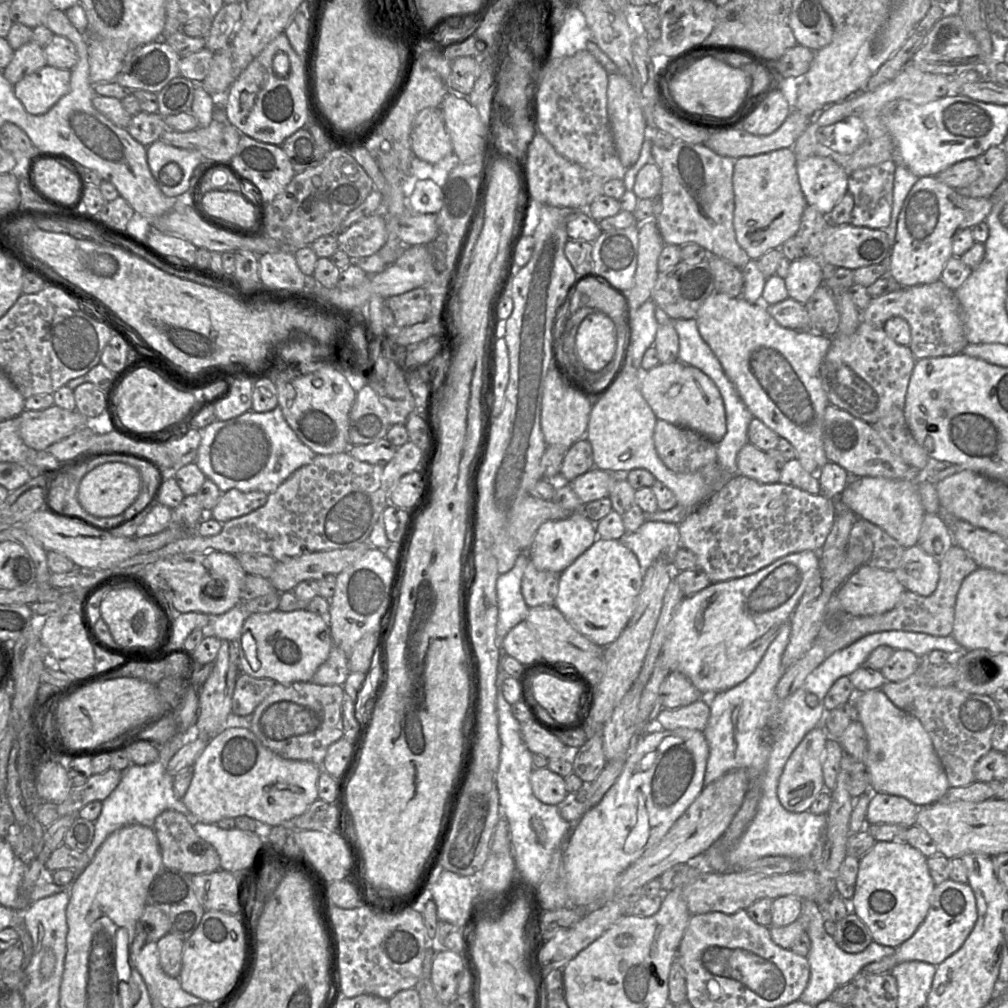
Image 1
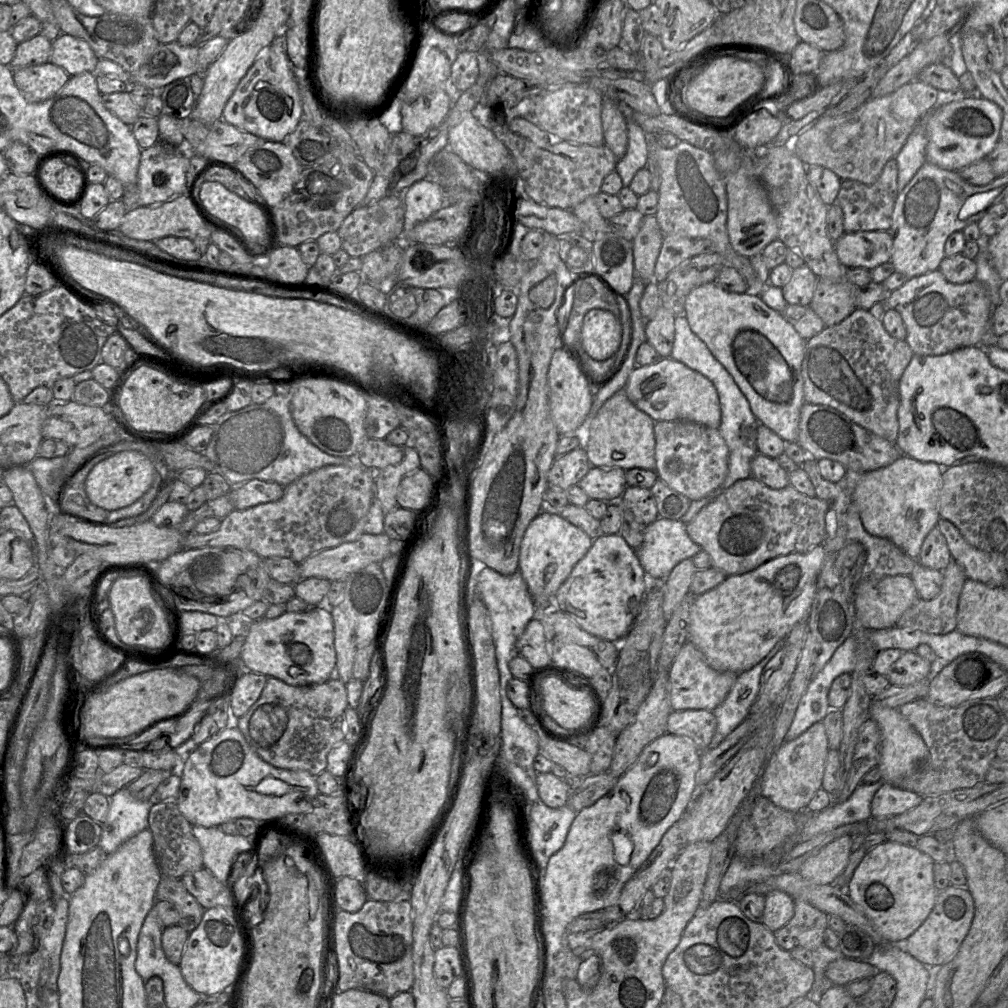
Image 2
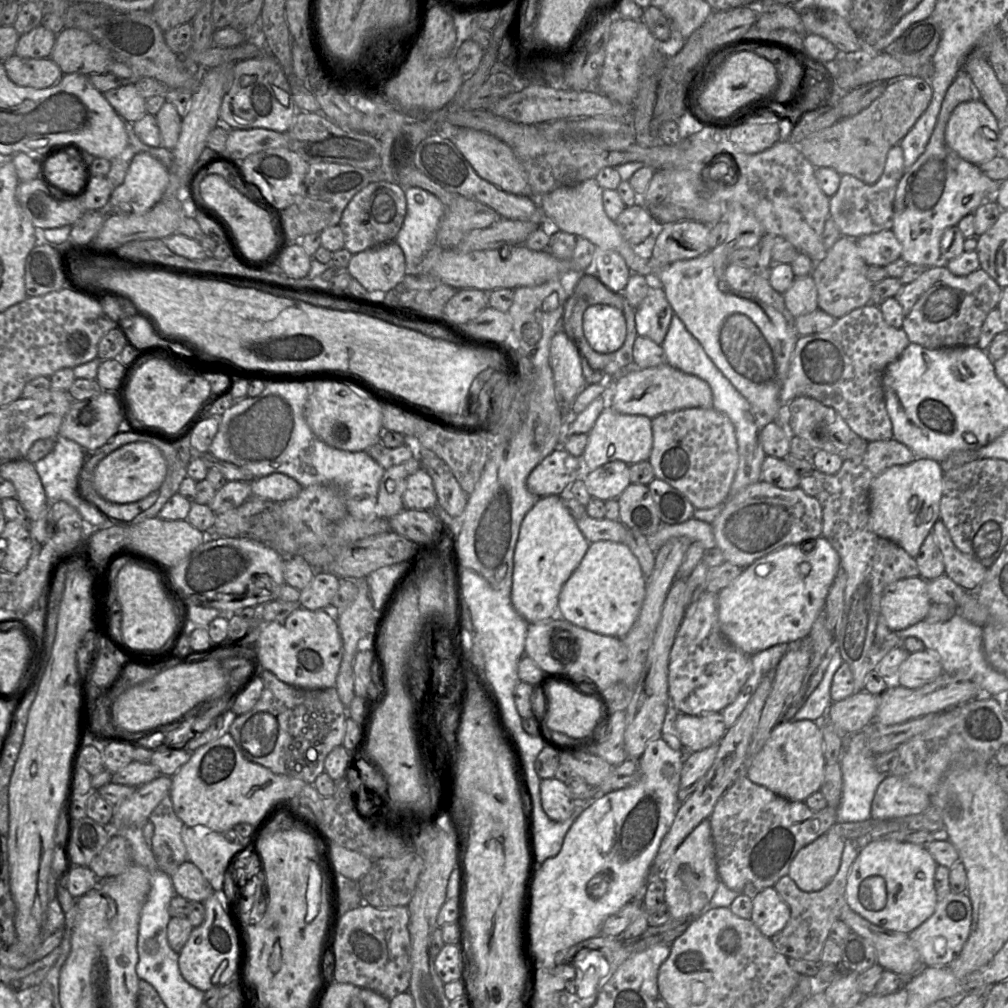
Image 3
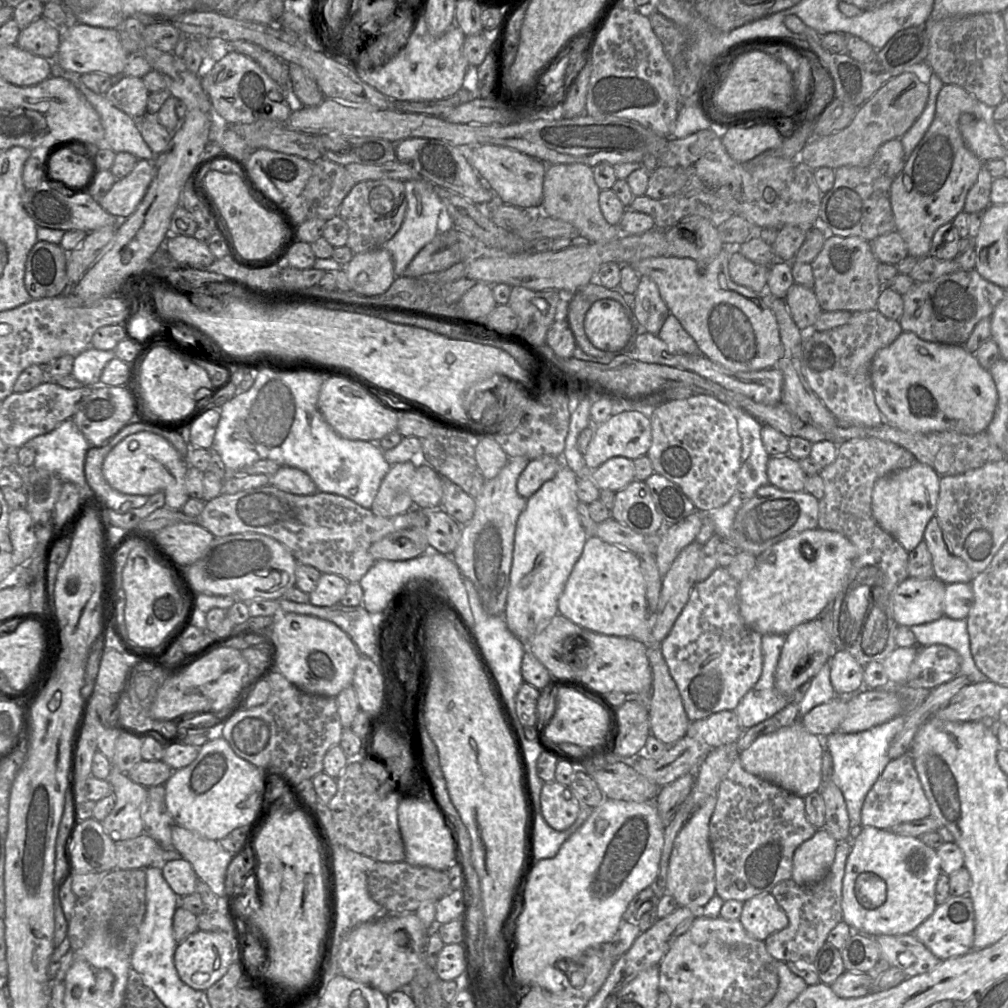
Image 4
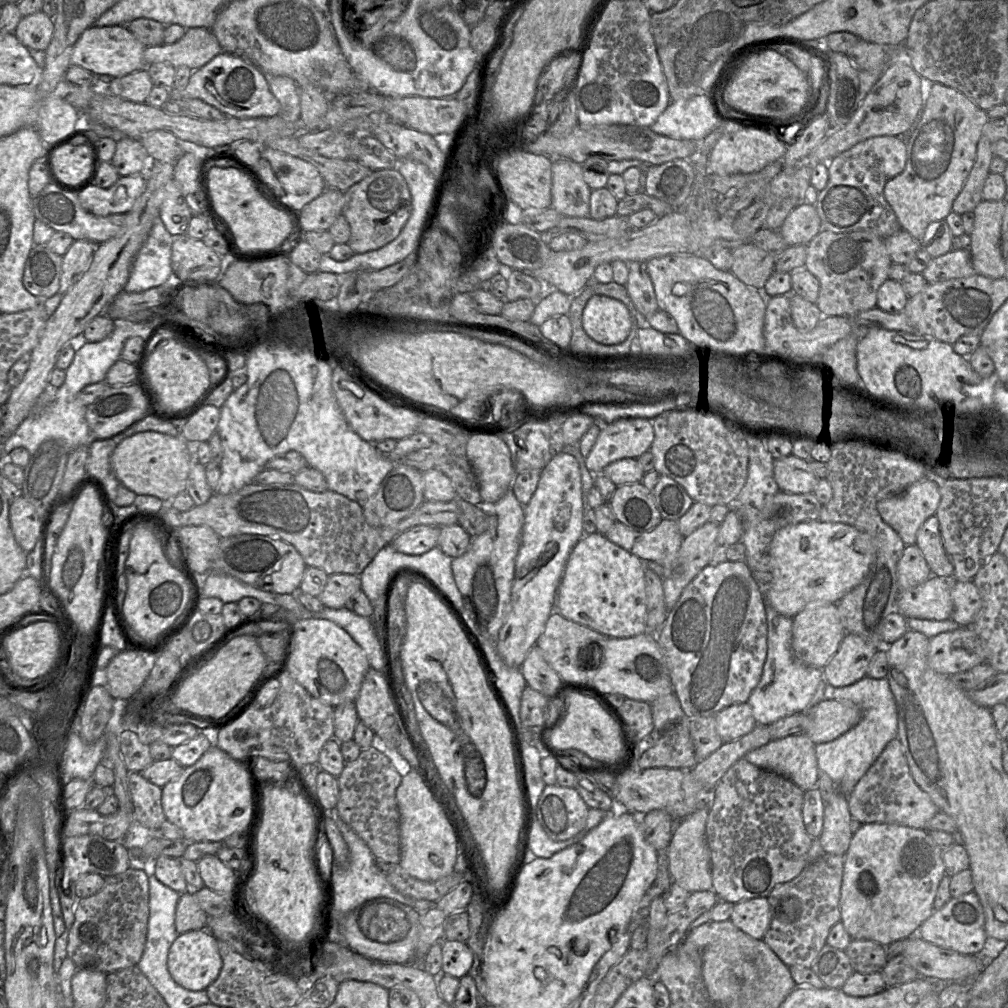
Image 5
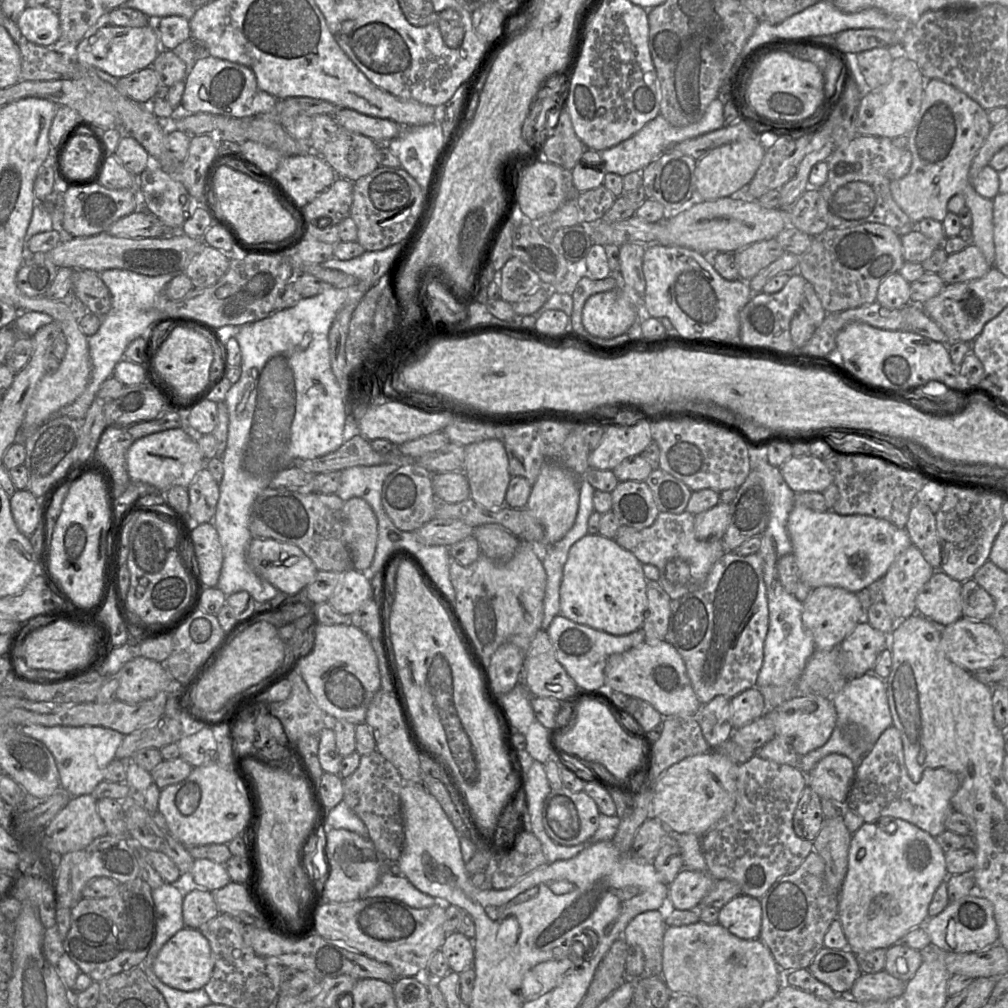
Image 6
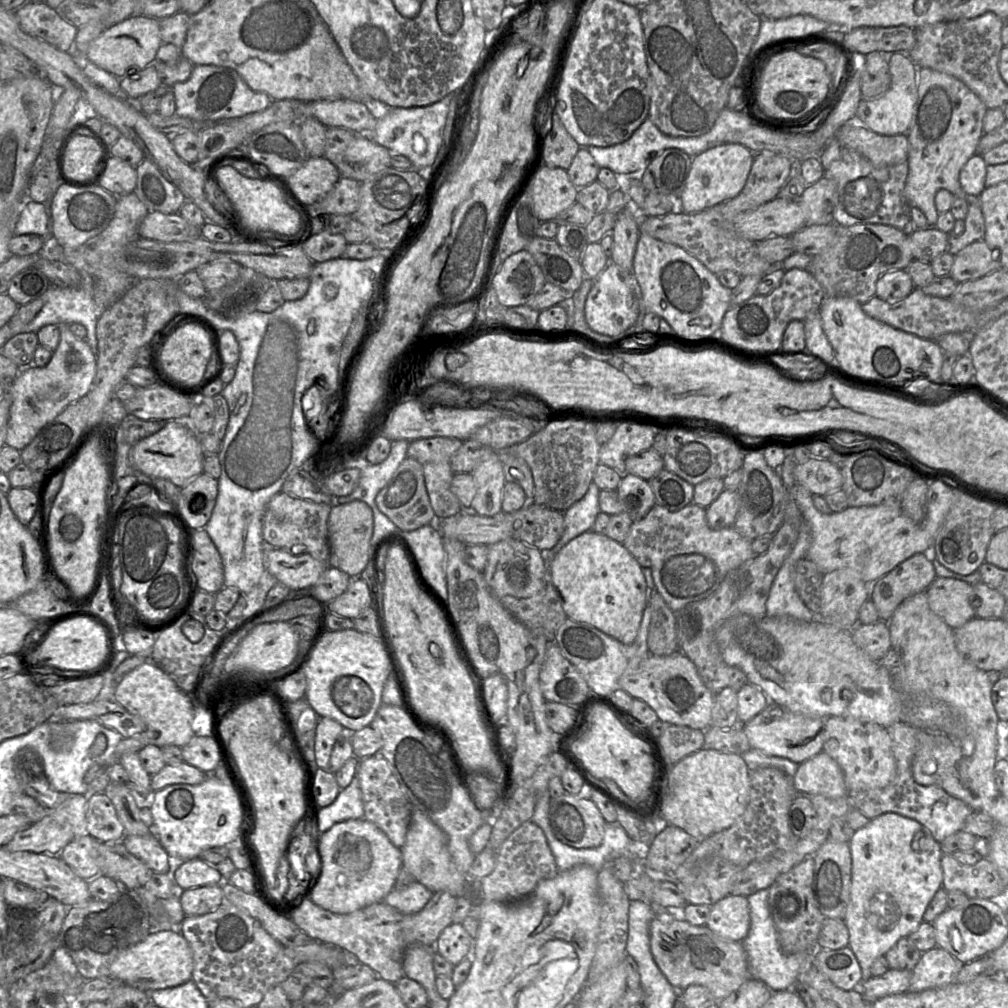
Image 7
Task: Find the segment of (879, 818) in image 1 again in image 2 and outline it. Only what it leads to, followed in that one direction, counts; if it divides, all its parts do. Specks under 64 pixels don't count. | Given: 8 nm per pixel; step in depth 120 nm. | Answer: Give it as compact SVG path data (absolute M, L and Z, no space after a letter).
M884 783L874 794L871 803L873 818L886 818L902 814L921 803L919 794L897 785Z

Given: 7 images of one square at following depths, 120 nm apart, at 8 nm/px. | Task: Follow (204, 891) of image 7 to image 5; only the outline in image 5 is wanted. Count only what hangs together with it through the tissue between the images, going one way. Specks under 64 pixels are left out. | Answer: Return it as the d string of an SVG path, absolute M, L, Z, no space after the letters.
M188 885L188 891L180 894L175 913L175 926L178 934L206 929L209 916L200 907L193 892Z

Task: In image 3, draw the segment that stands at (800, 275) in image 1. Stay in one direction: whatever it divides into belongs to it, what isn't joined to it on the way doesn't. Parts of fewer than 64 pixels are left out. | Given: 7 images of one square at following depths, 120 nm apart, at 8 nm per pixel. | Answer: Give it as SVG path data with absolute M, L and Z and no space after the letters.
M812 275L796 277L783 293L786 313L790 318L811 313L818 309L817 288Z

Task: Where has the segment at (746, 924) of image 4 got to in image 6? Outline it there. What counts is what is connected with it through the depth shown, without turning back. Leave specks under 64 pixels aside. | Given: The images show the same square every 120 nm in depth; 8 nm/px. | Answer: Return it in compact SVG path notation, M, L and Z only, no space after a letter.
M739 895L719 910L718 922L731 934L745 940L760 938L762 905L760 899Z

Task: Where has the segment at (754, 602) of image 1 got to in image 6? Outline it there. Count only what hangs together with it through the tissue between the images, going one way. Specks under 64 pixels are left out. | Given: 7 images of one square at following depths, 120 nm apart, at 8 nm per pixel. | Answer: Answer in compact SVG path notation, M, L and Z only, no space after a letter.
M795 505L787 521L801 580L812 590L835 586L857 593L885 576L895 559L912 545L905 528L867 515L839 515L832 510L816 512Z

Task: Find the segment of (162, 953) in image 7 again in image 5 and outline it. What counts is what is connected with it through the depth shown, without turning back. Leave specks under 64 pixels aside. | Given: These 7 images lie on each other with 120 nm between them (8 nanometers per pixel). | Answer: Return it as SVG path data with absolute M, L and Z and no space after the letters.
M206 929L179 934L171 945L167 957L167 968L173 980L190 991L206 990L218 977L222 965L218 940Z

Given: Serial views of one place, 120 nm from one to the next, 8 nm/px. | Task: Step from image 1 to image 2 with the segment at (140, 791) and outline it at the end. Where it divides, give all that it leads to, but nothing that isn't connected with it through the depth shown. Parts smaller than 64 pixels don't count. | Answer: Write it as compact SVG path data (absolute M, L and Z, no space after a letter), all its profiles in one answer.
M127 787L110 797L110 807L102 823L98 846L107 854L115 852L125 841L149 828L151 800L134 798Z

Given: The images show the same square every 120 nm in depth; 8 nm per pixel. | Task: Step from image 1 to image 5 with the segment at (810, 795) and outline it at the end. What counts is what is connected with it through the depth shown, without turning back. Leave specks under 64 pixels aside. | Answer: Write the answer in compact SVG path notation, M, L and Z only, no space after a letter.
M793 734L772 739L743 758L760 768L789 778L806 791L818 788L819 768L815 746L806 734Z

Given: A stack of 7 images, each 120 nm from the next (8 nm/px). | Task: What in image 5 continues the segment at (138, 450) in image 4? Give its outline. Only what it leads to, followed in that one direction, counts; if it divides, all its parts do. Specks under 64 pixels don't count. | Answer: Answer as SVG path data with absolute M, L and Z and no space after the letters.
M156 431L136 433L124 439L111 456L111 465L118 480L137 495L152 495L164 503L186 491L192 466L192 445L181 436Z

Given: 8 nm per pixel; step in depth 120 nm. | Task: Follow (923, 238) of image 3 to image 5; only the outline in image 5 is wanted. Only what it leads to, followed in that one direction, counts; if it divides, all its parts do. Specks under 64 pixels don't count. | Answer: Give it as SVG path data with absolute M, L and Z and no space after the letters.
M934 83L920 118L915 122L914 132L907 143L907 163L902 173L890 179L884 188L885 198L895 211L903 230L916 240L922 240L927 226L939 220L946 220L952 205L961 192L976 160L976 152L984 126L989 121L986 111L981 109L962 92Z

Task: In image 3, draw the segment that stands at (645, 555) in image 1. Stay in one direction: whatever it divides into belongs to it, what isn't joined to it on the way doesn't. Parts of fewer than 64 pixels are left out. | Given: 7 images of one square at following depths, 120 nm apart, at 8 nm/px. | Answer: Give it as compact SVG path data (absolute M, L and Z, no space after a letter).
M694 517L681 524L661 524L653 537L649 538L655 552L670 538L687 538L690 542L699 541L705 549L716 547L716 540L709 523Z

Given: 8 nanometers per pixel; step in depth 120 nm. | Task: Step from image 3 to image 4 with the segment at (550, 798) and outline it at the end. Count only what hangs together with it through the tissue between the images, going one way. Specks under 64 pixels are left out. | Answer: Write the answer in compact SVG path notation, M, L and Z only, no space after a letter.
M555 780L543 783L540 805L545 822L556 831L568 829L577 819L581 809L581 803L571 786Z

